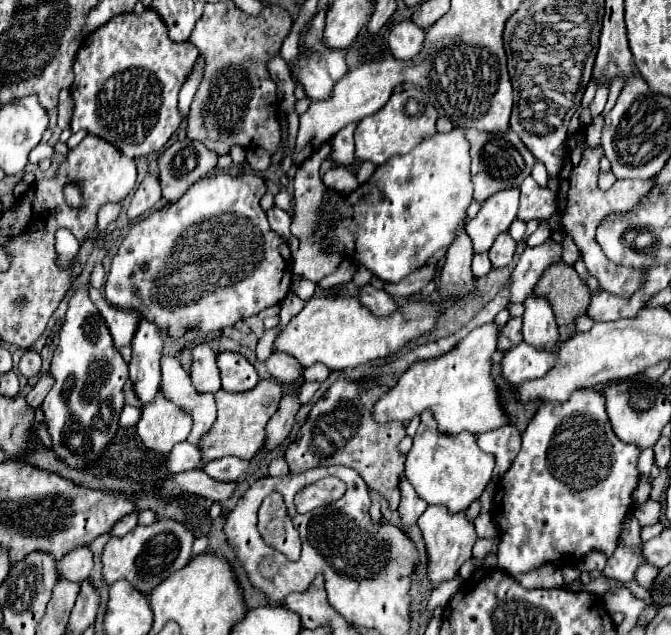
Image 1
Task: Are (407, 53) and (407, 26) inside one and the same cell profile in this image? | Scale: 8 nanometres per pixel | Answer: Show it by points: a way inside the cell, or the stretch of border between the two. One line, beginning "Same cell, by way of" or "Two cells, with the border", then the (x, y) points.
Same cell, by way of (405, 40)

